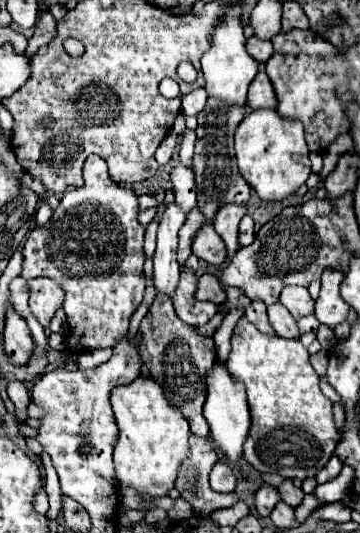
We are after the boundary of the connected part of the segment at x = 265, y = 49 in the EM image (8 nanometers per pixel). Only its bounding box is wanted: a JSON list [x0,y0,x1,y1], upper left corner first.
[245,38,273,62]

